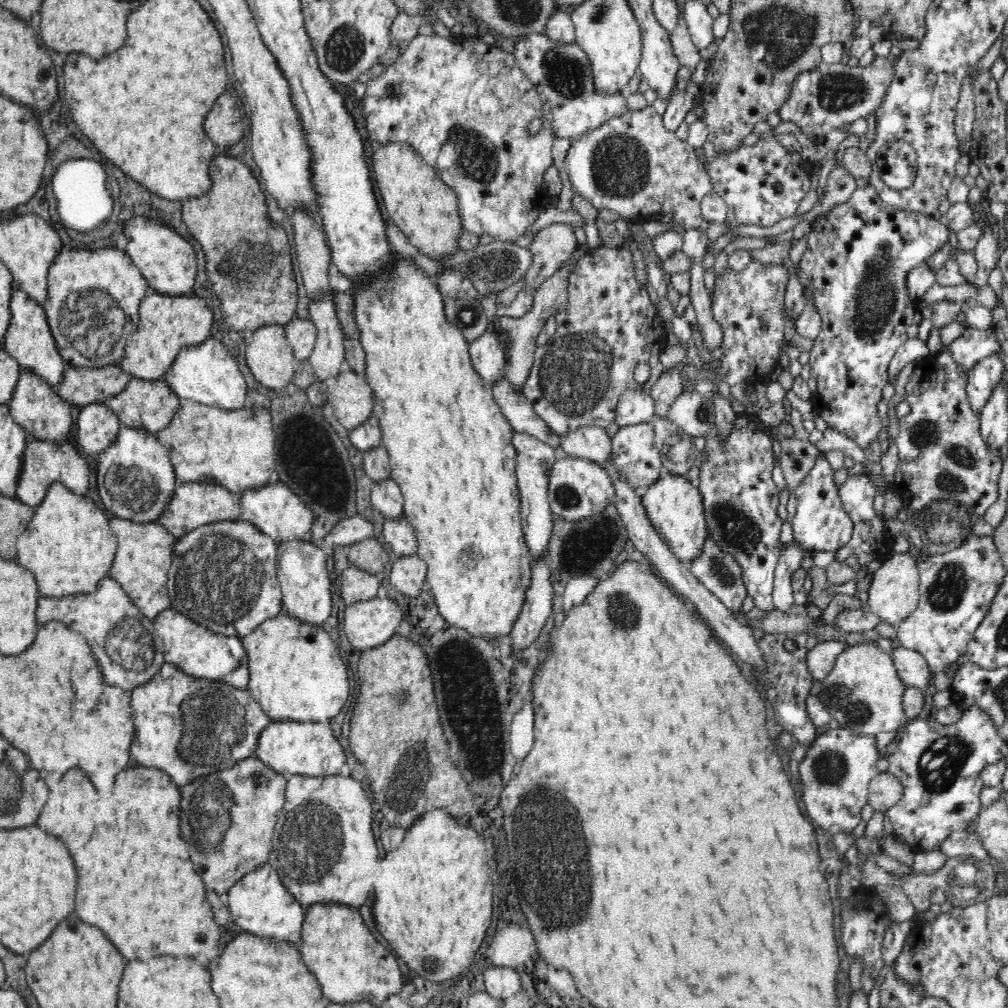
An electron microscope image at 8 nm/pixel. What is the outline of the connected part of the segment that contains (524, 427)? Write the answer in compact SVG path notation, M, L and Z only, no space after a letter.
M505 378L500 379L491 389L493 390L495 402L499 405L504 416L509 420L514 433L534 435L534 438L548 443L554 449L554 452L559 455L562 454L561 436L550 430L550 427L534 412L533 407L527 402L522 393L516 393Z

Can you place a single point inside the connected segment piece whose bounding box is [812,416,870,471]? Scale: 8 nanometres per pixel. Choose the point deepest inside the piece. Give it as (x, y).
(833, 440)

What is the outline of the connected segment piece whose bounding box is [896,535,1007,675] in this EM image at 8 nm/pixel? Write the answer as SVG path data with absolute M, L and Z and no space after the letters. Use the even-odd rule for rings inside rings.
M968 536L950 552L927 555L917 562L919 603L897 629L900 646L916 651L926 659L930 675L944 670L965 654L978 625L984 620L1007 570L992 536Z

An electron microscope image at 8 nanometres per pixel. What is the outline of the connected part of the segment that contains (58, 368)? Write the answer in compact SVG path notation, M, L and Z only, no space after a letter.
M13 290L10 300L10 322L2 345L18 361L21 369L38 374L53 388L65 372L63 358L57 349L45 309L22 290Z

